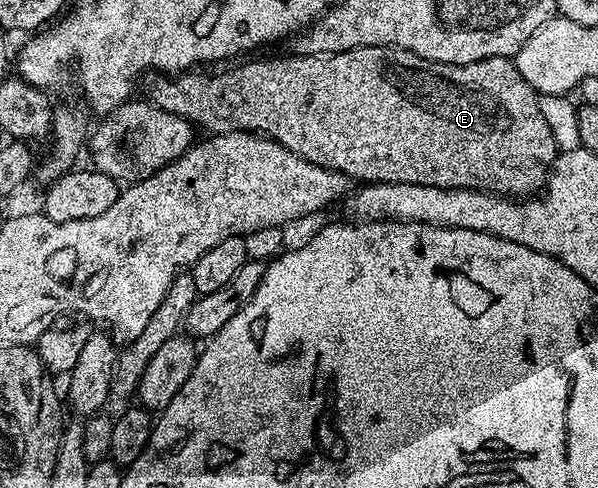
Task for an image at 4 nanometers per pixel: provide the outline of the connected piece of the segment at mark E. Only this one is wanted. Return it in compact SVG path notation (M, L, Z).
M361 46L360 48L352 48L348 52L336 52L335 54L300 54L295 53L294 58L262 58L259 62L246 62L243 66L234 66L231 70L226 70L223 74L202 74L206 72L183 72L173 76L154 76L154 79L146 86L145 97L151 106L160 108L169 114L175 114L181 118L187 118L195 127L203 126L206 132L210 134L227 134L233 130L246 130L250 134L260 134L270 138L273 142L279 142L284 148L288 148L288 152L292 152L296 156L300 156L304 160L308 160L317 166L323 166L329 170L335 170L341 174L346 174L355 183L369 184L372 182L399 182L400 184L428 184L429 186L443 186L444 188L468 188L469 190L488 190L499 196L534 196L539 193L546 185L548 177L548 168L553 166L554 159L558 157L560 151L556 140L552 140L552 131L548 128L544 116L540 112L540 104L538 103L539 95L532 87L526 83L520 76L520 72L514 66L513 61L509 58L485 58L484 60L476 60L472 64L444 64L443 62L429 62L420 56L416 56L410 50L396 50L392 46Z

